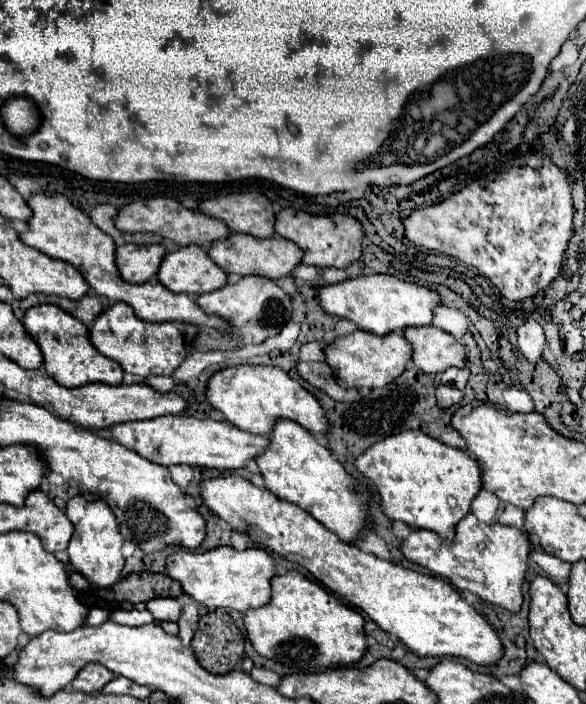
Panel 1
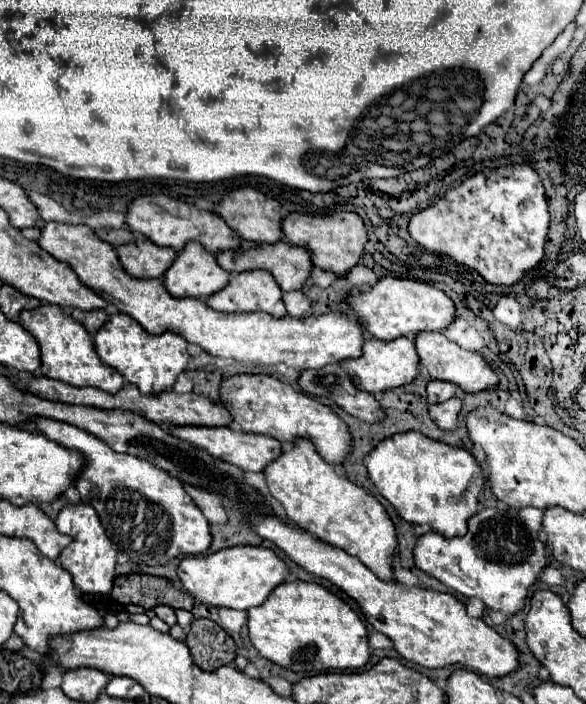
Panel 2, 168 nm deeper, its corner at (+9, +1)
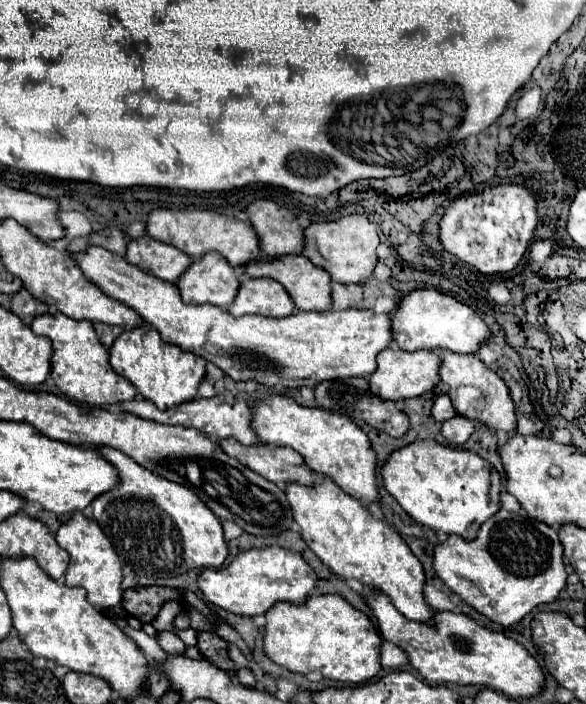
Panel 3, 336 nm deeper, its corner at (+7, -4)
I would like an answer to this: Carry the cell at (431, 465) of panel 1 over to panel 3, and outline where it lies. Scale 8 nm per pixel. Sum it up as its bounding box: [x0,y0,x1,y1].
[380,441,500,541]

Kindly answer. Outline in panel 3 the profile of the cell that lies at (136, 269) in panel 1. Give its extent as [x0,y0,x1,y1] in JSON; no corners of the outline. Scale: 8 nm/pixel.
[126,235,192,283]

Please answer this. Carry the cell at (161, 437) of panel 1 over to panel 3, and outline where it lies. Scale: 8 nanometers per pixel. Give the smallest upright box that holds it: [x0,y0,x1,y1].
[220,439,314,485]

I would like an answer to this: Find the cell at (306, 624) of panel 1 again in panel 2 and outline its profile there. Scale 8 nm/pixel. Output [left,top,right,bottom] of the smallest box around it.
[248,580,370,672]

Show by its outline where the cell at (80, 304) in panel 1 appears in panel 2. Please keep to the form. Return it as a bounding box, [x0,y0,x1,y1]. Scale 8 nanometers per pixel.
[70,310,108,336]

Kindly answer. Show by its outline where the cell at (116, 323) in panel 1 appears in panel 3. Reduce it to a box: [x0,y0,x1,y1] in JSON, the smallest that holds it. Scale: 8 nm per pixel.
[108,325,206,409]

